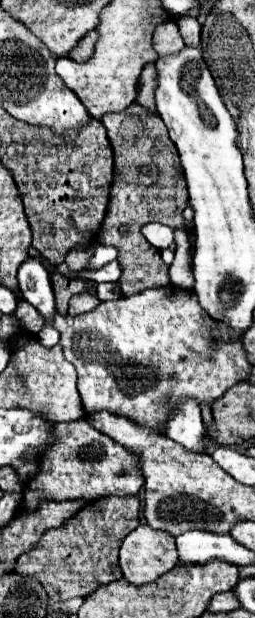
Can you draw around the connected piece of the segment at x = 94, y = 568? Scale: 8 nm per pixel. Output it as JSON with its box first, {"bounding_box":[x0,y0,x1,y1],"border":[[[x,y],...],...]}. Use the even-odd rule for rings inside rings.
{"bounding_box":[16,495,140,601],"border":[[[136,495],[92,501],[66,525],[44,533],[40,543],[18,559],[16,573],[32,575],[44,581],[44,589],[52,601],[88,597],[100,585],[122,577],[118,565],[118,549],[124,537],[138,527],[138,513],[140,499]]]}

